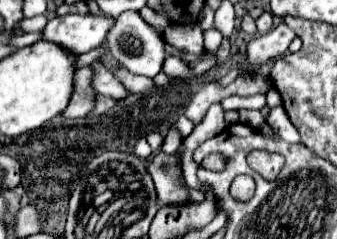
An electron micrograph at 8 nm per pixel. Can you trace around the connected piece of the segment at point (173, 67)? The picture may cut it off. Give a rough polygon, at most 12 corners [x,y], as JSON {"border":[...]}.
{"border":[[166,57],[162,71],[168,77],[190,75],[178,57]]}

